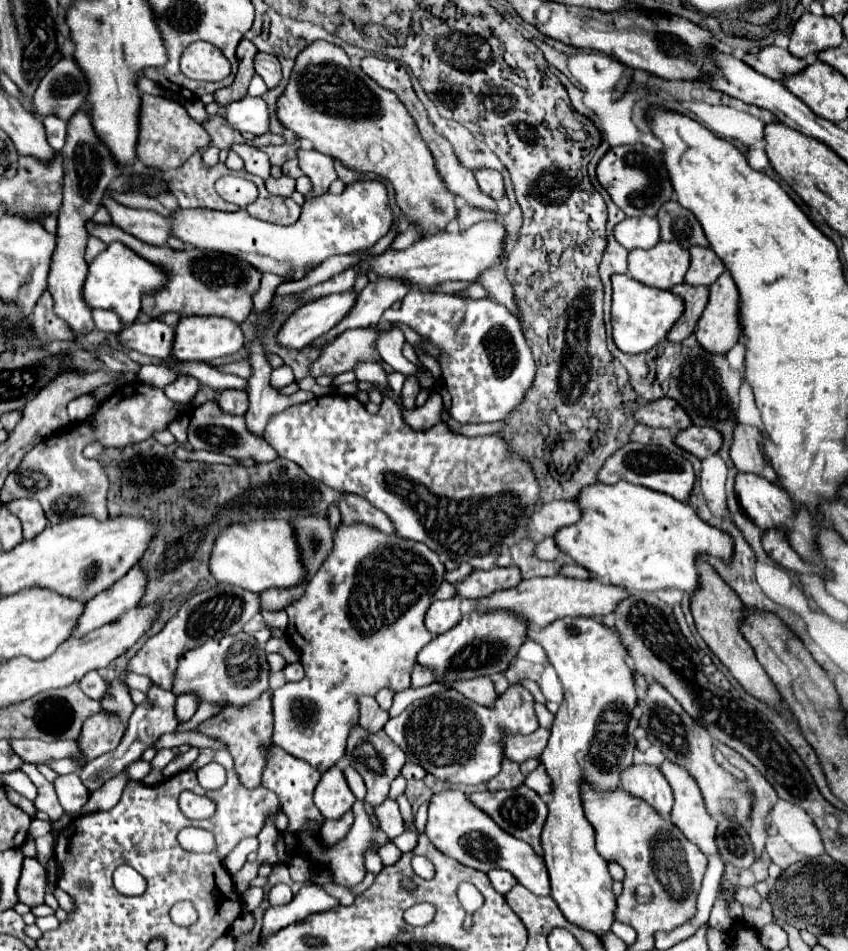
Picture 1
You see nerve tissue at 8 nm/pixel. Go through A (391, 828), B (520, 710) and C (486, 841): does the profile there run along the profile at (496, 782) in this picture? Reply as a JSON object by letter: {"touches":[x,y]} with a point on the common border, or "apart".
{"A":"apart","B":{"touches":[498,772]},"C":"apart"}

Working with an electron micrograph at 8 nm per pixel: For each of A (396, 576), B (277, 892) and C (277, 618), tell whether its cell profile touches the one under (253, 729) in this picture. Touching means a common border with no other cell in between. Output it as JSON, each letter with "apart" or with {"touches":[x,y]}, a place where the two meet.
{"A":{"touches":[272,717]},"B":"apart","C":"apart"}

